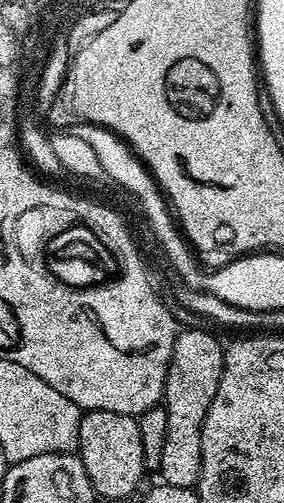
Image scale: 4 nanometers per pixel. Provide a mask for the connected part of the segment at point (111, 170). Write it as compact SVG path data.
M78 122L71 127L70 132L73 136L83 139L89 146L92 146L94 153L96 153L98 160L100 160L105 177L109 181L112 180L120 184L132 195L136 196L137 200L142 204L147 225L156 226L156 229L151 232L158 232L158 236L162 238L164 246L168 246L170 254L176 260L175 271L177 273L182 271L184 268L183 264L186 264L186 256L189 256L193 251L187 241L178 240L179 236L176 236L176 232L179 230L179 227L177 225L170 225L173 215L171 214L169 205L159 188L159 184L156 183L151 173L145 168L143 161L136 156L132 149L116 133L112 133L100 125Z

